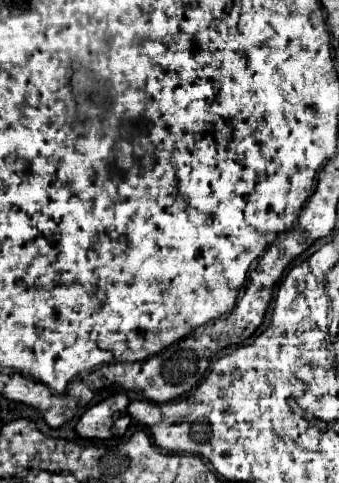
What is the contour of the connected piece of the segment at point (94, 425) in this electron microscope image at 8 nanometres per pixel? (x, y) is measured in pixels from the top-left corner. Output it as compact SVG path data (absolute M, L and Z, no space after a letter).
M115 394L95 406L91 406L77 422L75 432L81 438L115 438L123 436L131 418L127 416L129 398L125 394Z

